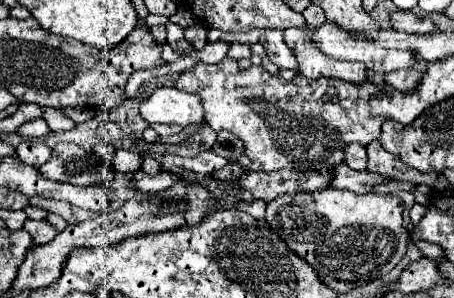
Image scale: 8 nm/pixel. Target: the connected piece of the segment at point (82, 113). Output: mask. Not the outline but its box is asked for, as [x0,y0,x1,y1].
[62,107,96,123]

